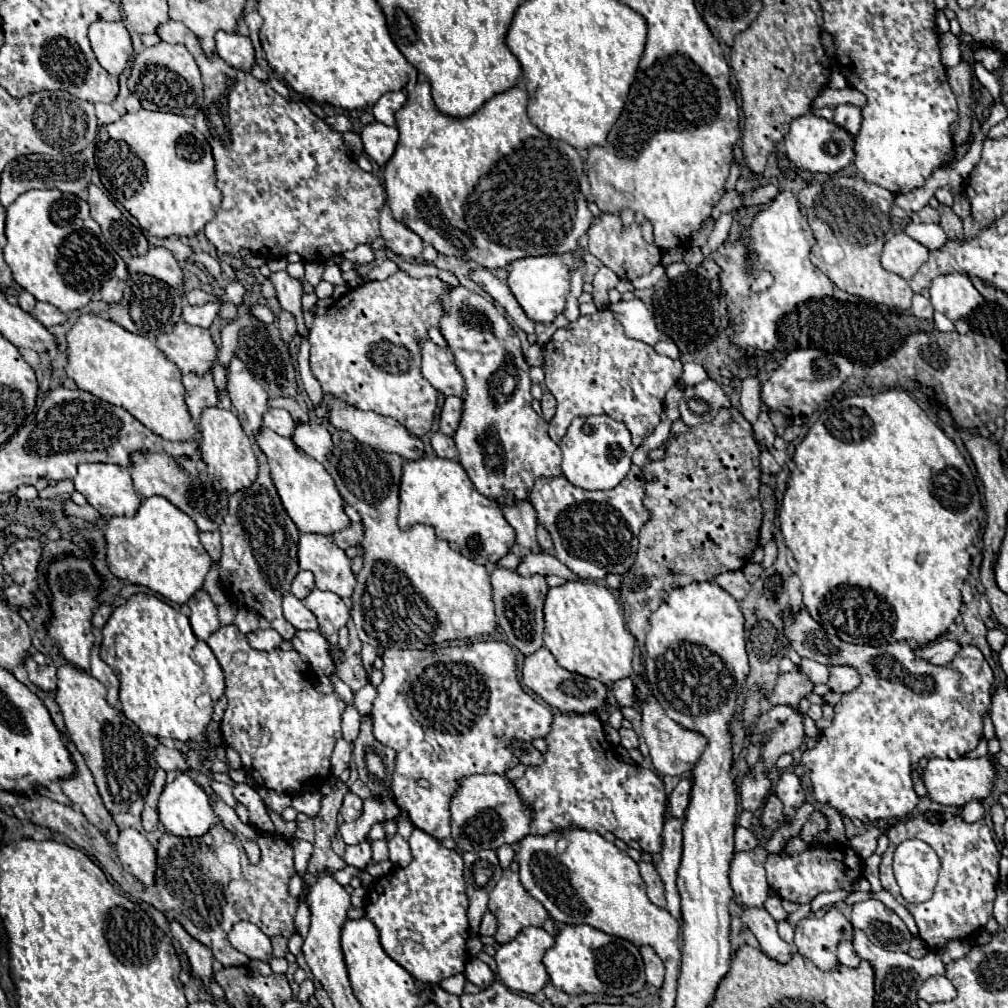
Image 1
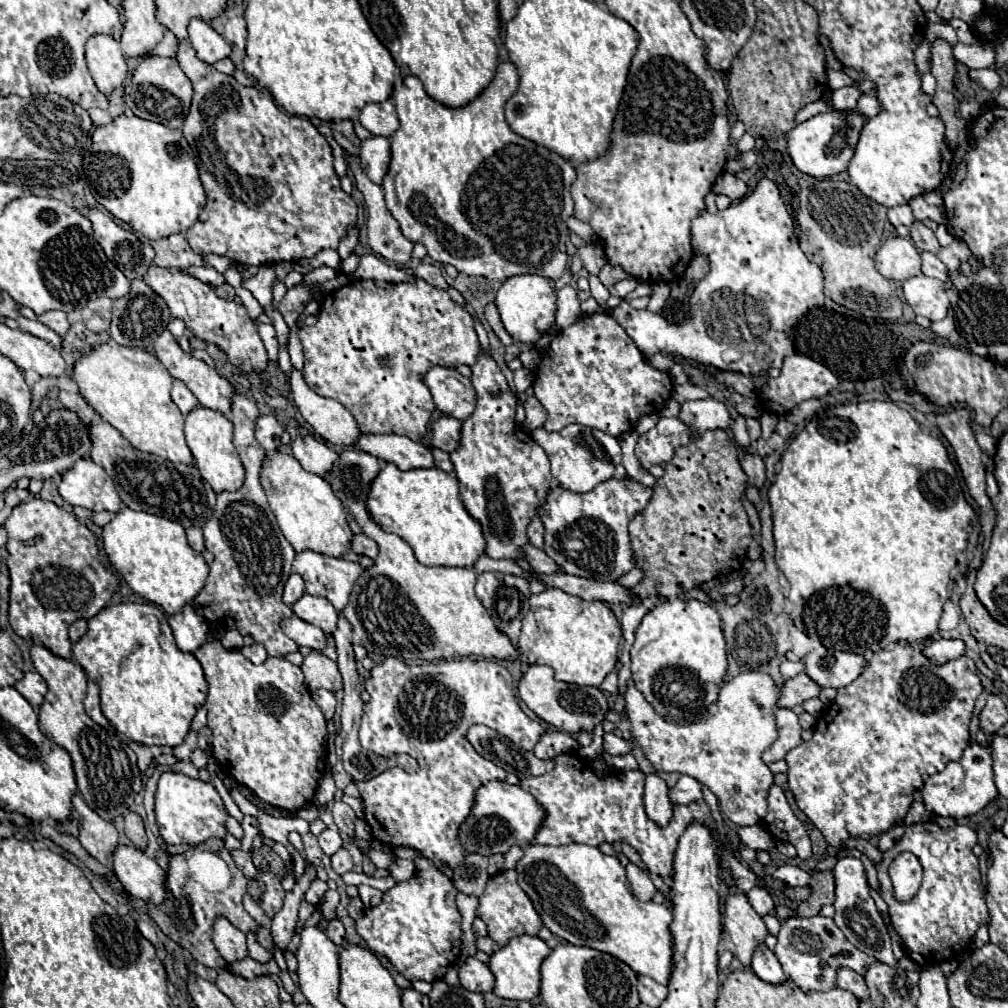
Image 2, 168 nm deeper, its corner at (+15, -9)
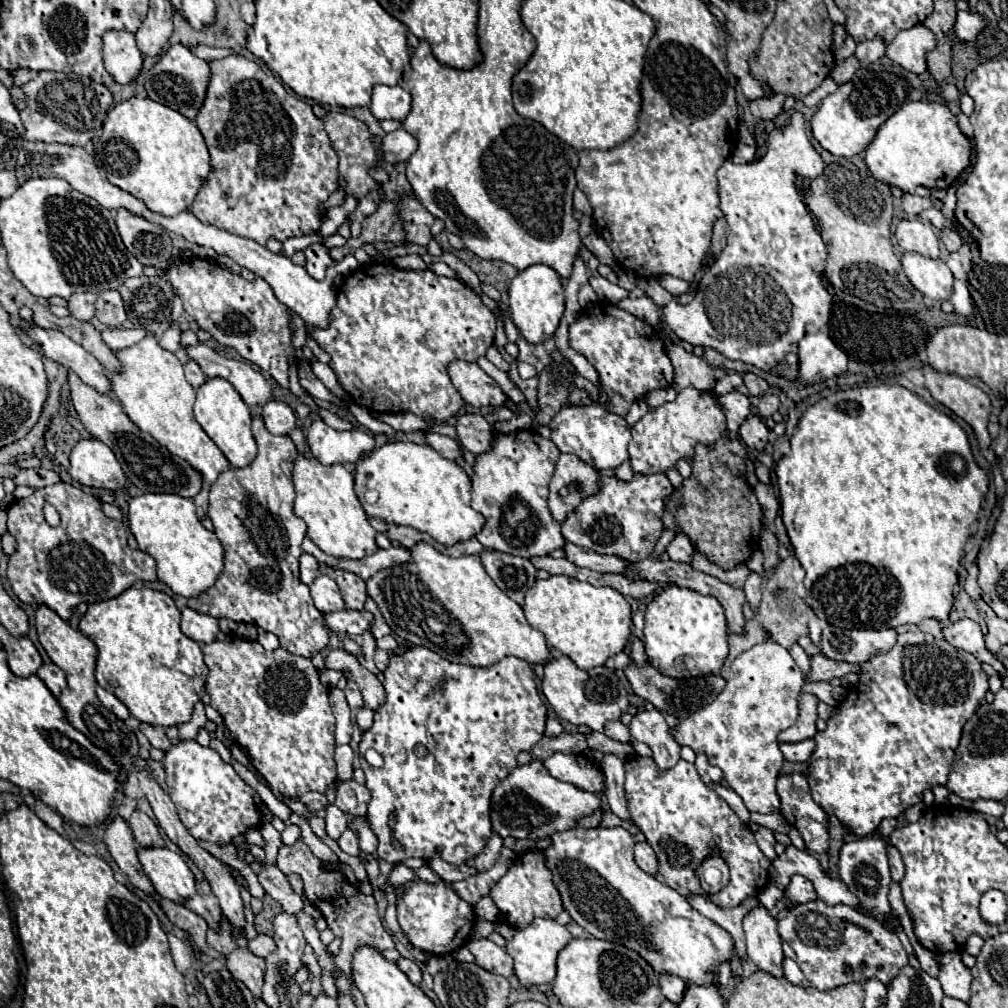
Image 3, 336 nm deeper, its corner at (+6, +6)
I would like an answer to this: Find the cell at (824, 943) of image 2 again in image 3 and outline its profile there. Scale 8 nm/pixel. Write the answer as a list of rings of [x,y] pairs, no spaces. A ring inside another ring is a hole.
[[[815,900],[793,906],[789,914],[779,920],[779,934],[795,950],[799,968],[817,990],[831,990],[847,982],[861,982],[869,976],[889,984],[889,980],[897,974],[897,968],[909,962],[899,938],[889,928],[877,924],[877,920],[869,920],[865,914],[845,904],[829,906]]]

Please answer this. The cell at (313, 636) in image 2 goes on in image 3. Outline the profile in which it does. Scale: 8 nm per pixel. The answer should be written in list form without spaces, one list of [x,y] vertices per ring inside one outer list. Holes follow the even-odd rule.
[[[337,610],[323,614],[323,626],[329,628],[331,632],[341,632],[347,636],[353,634],[363,634],[371,624],[371,614],[365,610],[361,612],[349,612],[349,610]]]

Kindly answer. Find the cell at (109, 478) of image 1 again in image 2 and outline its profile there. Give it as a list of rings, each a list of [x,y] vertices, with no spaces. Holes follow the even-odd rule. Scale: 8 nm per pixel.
[[[78,459],[72,469],[62,475],[58,491],[70,505],[80,505],[90,511],[112,511],[120,509],[118,491],[108,479],[106,471],[92,459]]]

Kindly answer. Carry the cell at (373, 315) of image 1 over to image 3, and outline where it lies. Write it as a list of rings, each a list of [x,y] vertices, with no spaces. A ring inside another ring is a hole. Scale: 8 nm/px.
[[[369,262],[369,264],[363,264],[357,270],[353,270],[343,280],[343,284],[339,288],[337,304],[329,312],[329,326],[327,328],[311,326],[309,334],[331,356],[331,362],[329,362],[331,370],[337,374],[337,380],[345,388],[345,392],[359,406],[363,406],[363,408],[367,408],[371,412],[413,412],[413,414],[417,414],[421,418],[433,418],[435,422],[443,422],[443,420],[449,420],[451,416],[455,416],[461,410],[461,406],[463,406],[463,400],[461,400],[459,392],[455,390],[455,386],[451,384],[451,380],[447,376],[447,364],[451,360],[457,360],[457,358],[461,358],[461,360],[477,360],[479,356],[483,356],[487,352],[487,348],[493,346],[495,328],[497,328],[497,324],[495,324],[495,316],[491,314],[491,310],[461,280],[437,276],[437,274],[433,274],[429,270],[403,270],[403,268],[397,268],[397,266],[389,264],[389,262]]]

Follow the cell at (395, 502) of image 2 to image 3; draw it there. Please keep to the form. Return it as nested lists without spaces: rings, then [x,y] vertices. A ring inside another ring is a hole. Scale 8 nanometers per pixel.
[[[387,442],[361,456],[357,462],[355,492],[369,516],[427,532],[443,546],[471,540],[485,526],[485,518],[471,508],[471,480],[467,472],[457,462],[439,456],[427,444]]]

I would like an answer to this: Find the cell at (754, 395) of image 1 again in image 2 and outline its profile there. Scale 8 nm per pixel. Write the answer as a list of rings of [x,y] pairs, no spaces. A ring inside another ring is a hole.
[[[740,415],[738,419],[734,419],[732,433],[734,433],[734,441],[736,441],[740,447],[750,447],[750,437],[748,437],[748,431],[746,431],[746,421],[744,421],[742,415]]]

